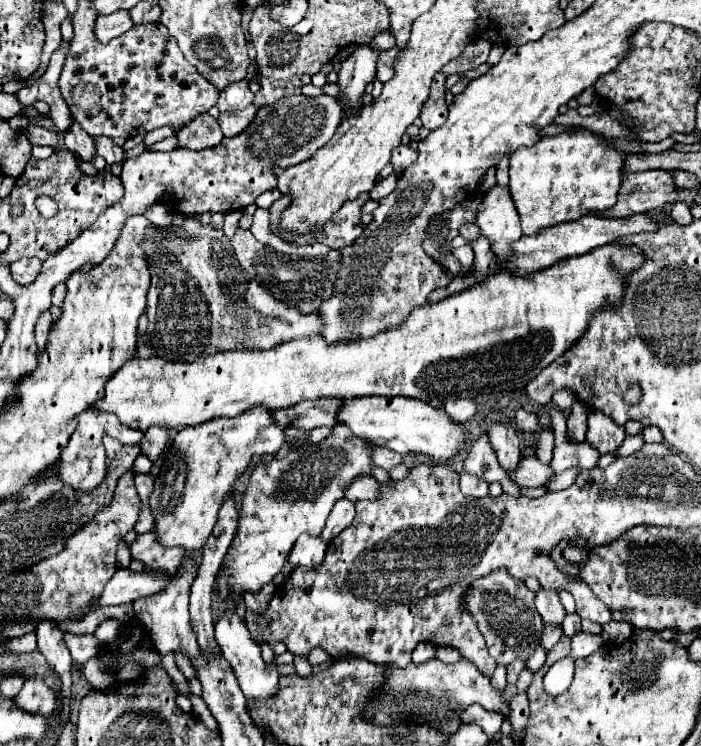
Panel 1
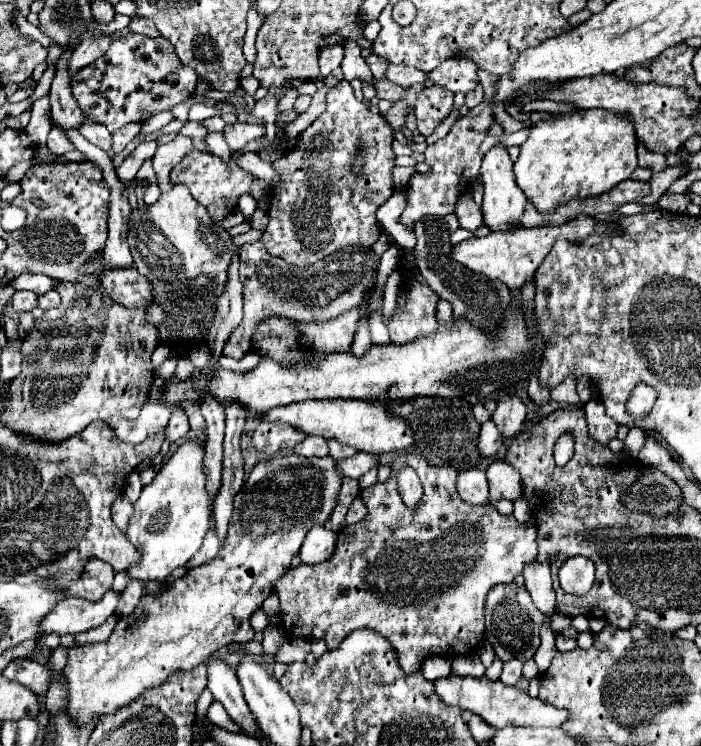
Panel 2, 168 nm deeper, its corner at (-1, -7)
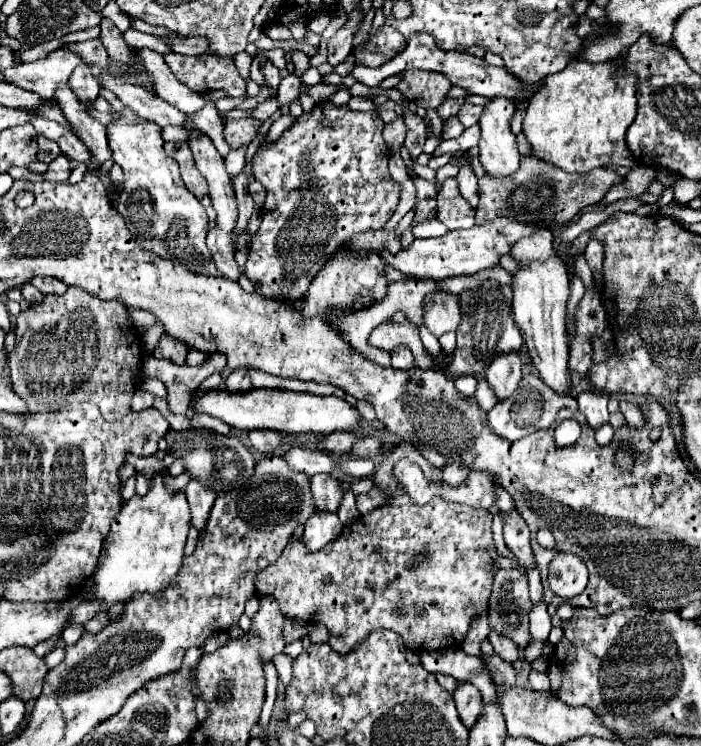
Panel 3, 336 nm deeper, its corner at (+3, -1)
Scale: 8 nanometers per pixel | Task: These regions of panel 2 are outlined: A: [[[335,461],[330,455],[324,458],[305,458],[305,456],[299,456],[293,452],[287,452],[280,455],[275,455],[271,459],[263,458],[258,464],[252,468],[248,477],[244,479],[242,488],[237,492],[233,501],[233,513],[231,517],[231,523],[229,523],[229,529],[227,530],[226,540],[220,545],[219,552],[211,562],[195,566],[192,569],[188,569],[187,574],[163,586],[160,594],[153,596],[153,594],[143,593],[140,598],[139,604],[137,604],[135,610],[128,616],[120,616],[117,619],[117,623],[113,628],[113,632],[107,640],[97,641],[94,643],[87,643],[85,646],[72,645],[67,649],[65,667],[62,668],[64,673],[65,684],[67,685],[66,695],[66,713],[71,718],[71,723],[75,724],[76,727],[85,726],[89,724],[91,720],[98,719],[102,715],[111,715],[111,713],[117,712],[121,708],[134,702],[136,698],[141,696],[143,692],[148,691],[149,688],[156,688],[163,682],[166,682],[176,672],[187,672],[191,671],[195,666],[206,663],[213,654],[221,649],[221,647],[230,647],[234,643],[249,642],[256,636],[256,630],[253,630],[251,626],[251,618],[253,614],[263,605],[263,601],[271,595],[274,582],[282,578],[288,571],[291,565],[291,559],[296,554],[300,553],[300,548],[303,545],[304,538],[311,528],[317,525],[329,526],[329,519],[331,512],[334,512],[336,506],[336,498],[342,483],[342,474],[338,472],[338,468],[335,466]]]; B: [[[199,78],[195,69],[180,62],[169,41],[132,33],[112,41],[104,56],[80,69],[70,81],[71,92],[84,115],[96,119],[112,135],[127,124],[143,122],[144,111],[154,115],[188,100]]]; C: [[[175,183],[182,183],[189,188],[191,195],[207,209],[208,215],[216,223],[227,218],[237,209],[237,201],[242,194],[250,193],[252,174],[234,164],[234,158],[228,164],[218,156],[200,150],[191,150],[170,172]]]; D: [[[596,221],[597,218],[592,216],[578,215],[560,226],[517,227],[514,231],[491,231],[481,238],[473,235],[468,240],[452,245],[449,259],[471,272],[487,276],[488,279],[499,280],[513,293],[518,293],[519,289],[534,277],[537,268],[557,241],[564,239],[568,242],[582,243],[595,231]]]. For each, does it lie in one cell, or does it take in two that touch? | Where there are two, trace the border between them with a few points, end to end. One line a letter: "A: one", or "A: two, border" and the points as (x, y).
A: one
B: one
C: one
D: one

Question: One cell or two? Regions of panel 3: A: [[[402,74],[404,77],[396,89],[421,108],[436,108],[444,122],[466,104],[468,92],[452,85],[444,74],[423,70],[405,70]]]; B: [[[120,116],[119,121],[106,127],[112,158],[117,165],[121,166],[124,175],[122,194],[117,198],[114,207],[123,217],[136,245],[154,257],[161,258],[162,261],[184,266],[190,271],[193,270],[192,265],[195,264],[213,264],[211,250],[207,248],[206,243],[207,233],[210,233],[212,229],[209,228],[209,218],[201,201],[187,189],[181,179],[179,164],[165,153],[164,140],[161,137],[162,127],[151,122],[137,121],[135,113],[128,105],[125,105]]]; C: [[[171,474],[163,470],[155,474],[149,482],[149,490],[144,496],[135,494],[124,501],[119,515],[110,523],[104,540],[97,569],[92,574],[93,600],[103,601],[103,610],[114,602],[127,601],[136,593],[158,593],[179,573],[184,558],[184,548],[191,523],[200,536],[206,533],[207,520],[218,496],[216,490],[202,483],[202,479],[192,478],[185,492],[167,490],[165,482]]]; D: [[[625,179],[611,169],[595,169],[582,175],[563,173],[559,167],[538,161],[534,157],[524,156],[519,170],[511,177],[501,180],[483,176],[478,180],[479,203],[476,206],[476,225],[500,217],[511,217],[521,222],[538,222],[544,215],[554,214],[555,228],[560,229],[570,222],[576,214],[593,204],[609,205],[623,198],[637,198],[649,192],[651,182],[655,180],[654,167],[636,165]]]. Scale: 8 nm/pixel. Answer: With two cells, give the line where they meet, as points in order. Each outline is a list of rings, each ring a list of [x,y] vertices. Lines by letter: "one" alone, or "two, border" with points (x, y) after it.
A: two, border (452, 85), (442, 103), (436, 108)
B: one
C: two, border (185, 492), (184, 496), (188, 501), (191, 515), (190, 520), (192, 522)
D: two, border (624, 179), (614, 185), (600, 202)

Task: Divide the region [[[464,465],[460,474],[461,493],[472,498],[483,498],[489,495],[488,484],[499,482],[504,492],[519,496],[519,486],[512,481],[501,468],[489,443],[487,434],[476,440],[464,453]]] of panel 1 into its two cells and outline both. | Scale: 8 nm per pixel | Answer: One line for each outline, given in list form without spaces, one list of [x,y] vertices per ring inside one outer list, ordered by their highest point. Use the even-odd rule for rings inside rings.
[[[483,434],[476,440],[470,449],[464,453],[464,465],[462,473],[485,478],[485,481],[499,482],[504,492],[512,496],[519,496],[519,486],[512,481],[501,468],[494,451],[489,443],[487,434]]]
[[[461,473],[459,479],[461,493],[472,498],[483,498],[489,495],[488,482],[485,478]]]

